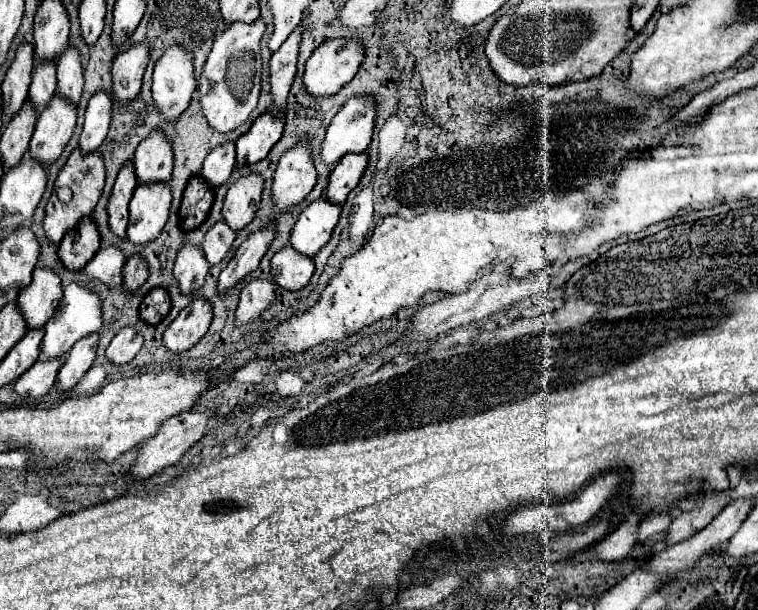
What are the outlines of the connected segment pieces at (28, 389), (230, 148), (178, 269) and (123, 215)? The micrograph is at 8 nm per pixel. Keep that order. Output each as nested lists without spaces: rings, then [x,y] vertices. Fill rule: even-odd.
[[[61,359],[37,361],[29,371],[25,371],[13,385],[15,393],[21,397],[43,397],[53,387]]]
[[[223,143],[221,147],[213,149],[205,163],[203,163],[203,171],[201,177],[205,179],[205,183],[211,189],[221,187],[223,183],[227,183],[229,175],[233,173],[235,167],[235,145],[233,143]]]
[[[185,245],[185,249],[179,251],[179,255],[175,259],[173,275],[175,275],[175,279],[179,283],[179,291],[183,295],[191,295],[205,285],[205,275],[209,271],[209,263],[203,257],[205,255],[203,255],[201,247]]]
[[[127,163],[117,175],[117,181],[115,181],[113,193],[109,197],[109,205],[107,205],[109,229],[119,239],[125,239],[125,229],[127,229],[127,223],[129,223],[127,207],[129,207],[129,199],[133,195],[135,185],[137,185],[137,181],[135,181],[135,175],[133,175],[133,165]]]

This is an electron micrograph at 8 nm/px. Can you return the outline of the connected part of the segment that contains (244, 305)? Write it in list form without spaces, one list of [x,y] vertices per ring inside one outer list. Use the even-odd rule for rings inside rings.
[[[265,279],[251,281],[243,287],[239,305],[235,311],[235,327],[249,325],[257,321],[265,309],[269,309],[275,303],[275,285]]]

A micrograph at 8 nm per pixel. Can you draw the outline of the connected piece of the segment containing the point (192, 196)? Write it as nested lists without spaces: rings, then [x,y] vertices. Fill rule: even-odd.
[[[193,177],[187,183],[187,189],[183,193],[183,201],[179,207],[179,223],[185,233],[191,229],[197,229],[209,215],[209,209],[213,205],[213,191],[201,183],[201,177]]]

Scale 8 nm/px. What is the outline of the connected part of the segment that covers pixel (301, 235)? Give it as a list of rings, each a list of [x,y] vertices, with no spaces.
[[[325,199],[313,201],[309,207],[303,209],[299,221],[291,231],[291,247],[297,253],[313,259],[317,251],[327,245],[331,231],[339,221],[339,213],[339,205],[333,205]]]

